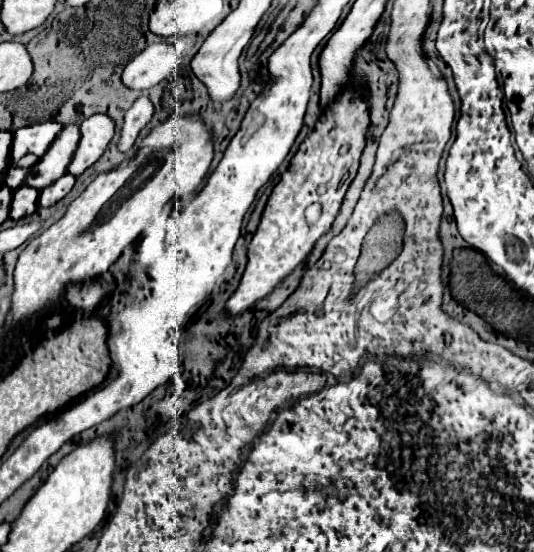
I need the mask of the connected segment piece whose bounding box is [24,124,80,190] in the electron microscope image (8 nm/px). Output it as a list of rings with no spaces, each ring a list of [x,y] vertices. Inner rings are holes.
[[[68,124],[60,130],[60,134],[56,136],[56,142],[52,142],[52,146],[46,150],[46,154],[40,158],[40,162],[36,162],[36,166],[32,166],[32,174],[28,174],[26,178],[26,186],[32,186],[36,190],[42,190],[46,186],[50,186],[52,182],[56,182],[68,168],[76,148],[80,142],[80,130],[76,124]]]

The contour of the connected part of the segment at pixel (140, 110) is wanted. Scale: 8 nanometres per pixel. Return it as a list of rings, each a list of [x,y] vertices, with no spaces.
[[[140,96],[126,110],[126,114],[124,114],[124,126],[122,126],[120,140],[118,140],[118,150],[120,152],[128,152],[134,146],[140,130],[150,122],[152,114],[154,114],[154,106],[152,106],[152,102],[146,96]]]

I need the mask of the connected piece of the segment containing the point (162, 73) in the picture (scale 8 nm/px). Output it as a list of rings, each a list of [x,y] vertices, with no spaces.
[[[150,44],[126,64],[122,72],[122,84],[132,90],[148,90],[172,76],[176,66],[182,62],[186,62],[186,56],[184,52],[178,52],[174,44]]]

